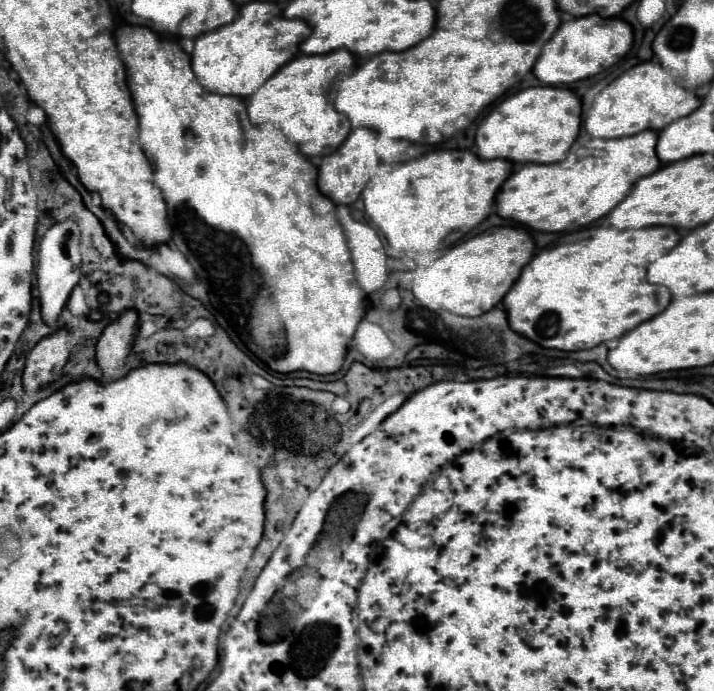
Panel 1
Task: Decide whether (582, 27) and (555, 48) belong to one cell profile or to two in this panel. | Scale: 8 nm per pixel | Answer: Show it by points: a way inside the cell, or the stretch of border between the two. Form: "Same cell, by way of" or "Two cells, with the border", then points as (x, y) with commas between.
Same cell, by way of (559, 40)

